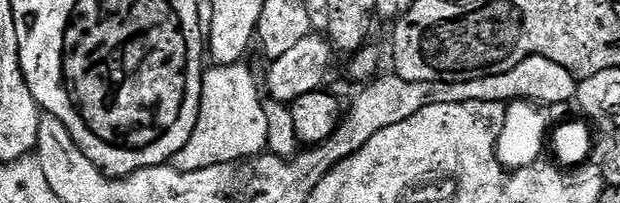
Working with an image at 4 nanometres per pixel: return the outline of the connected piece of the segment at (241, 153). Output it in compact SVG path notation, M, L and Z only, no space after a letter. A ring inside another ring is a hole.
M245 63L222 64L205 69L202 77L202 97L192 138L172 161L179 172L204 170L208 166L227 164L257 156L267 151L268 118L266 104L258 93L258 84Z

